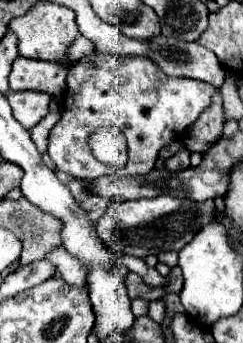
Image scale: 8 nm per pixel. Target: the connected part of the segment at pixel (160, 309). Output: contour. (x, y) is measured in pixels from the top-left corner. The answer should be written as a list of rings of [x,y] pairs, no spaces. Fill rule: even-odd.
[[[150,301],[148,303],[148,317],[160,323],[164,319],[164,303],[162,301]]]

